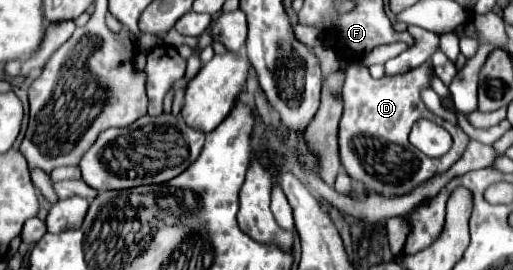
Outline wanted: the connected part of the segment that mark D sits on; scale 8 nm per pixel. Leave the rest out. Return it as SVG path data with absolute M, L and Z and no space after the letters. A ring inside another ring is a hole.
M351 63L345 69L345 83L341 89L345 109L339 123L341 163L345 171L349 173L349 177L355 181L361 181L367 191L375 191L385 197L405 195L417 185L429 181L433 175L447 171L463 155L469 141L463 129L451 123L445 123L443 119L435 119L435 115L427 111L427 107L423 105L419 97L419 91L423 87L429 87L429 69L431 69L431 63L425 63L403 75L383 77L383 79L373 79L367 67L359 63ZM421 117L435 119L441 127L445 127L451 133L453 147L447 155L439 159L431 159L409 143L411 125ZM391 143L403 153L393 153L393 151L385 153L385 145L391 145Z

